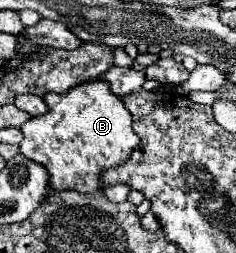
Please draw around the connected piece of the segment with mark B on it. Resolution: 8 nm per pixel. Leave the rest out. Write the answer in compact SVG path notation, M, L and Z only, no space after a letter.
M96 78L74 86L70 94L46 94L44 102L48 112L32 116L20 126L24 134L20 152L48 170L54 192L78 190L80 194L88 194L98 190L100 172L124 162L140 142L132 130L132 114L124 108L124 102L110 92L106 80Z

